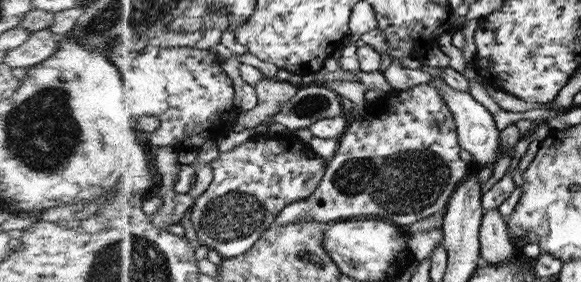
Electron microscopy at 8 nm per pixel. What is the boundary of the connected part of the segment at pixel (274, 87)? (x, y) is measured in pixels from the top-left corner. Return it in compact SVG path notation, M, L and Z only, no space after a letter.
M266 78L257 86L258 105L241 114L240 120L232 127L236 132L259 127L261 123L273 119L298 93L301 86L293 83Z

